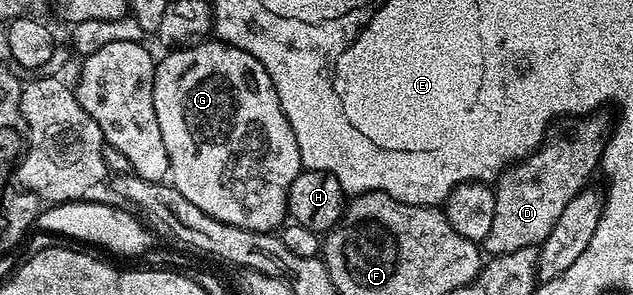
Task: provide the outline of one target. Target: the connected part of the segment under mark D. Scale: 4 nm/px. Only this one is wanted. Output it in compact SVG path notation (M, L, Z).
M599 114L588 115L578 123L576 132L567 132L556 140L548 139L494 181L497 206L493 210L493 226L489 226L489 234L481 241L482 251L488 257L513 254L543 243L565 206L573 202L582 188L588 187L587 179L597 172L607 147L609 124Z

